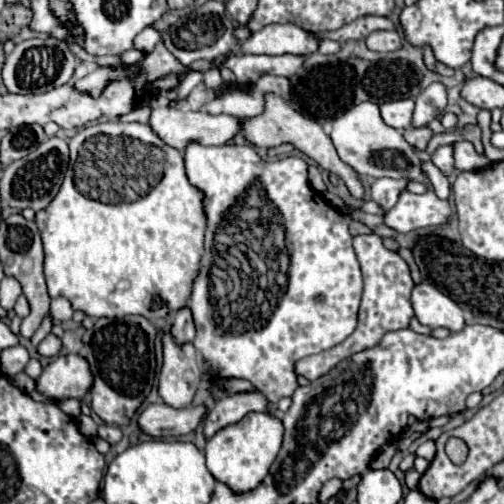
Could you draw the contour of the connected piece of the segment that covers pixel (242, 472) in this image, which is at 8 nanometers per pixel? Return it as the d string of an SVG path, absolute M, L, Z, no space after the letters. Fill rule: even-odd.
M249 413L239 423L219 429L205 447L207 469L215 475L217 481L227 483L233 491L243 493L255 489L267 475L275 455L281 449L283 423L277 415L271 413Z

